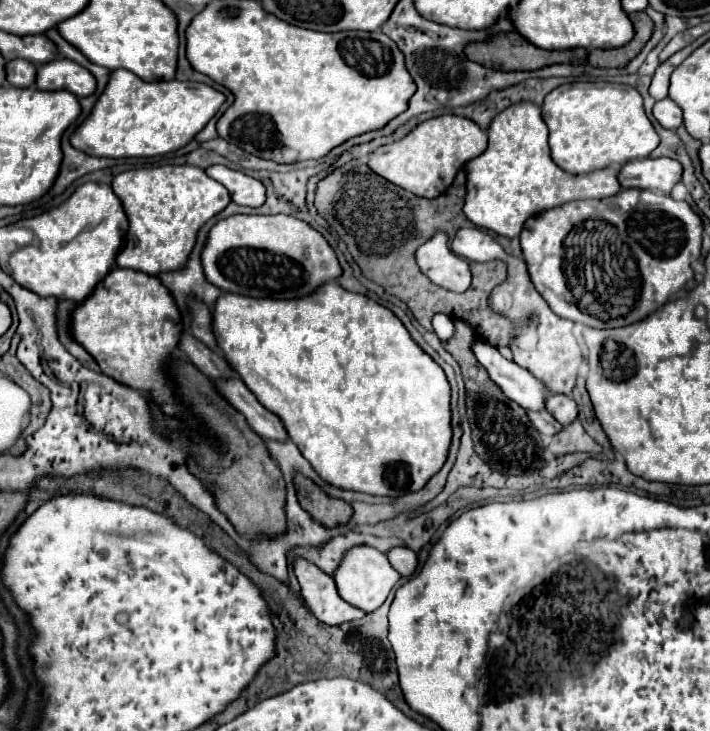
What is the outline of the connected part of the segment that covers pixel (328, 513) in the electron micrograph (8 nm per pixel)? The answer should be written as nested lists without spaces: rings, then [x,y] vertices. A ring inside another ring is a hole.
[[[303,475],[295,477],[295,489],[301,507],[323,527],[333,529],[339,525],[347,525],[353,517],[353,507],[349,503],[327,497],[311,479]]]

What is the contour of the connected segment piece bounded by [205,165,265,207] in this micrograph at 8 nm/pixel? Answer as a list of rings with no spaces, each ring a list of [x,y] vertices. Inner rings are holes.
[[[213,165],[205,171],[211,179],[219,181],[223,187],[227,187],[231,199],[237,205],[245,207],[261,207],[265,203],[265,187],[261,181],[241,173],[227,169],[225,165]]]

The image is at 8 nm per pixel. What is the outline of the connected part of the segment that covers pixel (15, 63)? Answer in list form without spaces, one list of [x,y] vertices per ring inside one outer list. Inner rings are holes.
[[[13,59],[7,63],[7,81],[13,87],[31,87],[35,85],[37,67],[23,59]]]

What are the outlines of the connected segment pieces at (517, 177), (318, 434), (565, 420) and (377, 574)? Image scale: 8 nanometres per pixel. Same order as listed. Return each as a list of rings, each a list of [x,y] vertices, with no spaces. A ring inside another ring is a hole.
[[[517,103],[507,107],[493,119],[487,135],[487,151],[465,165],[467,197],[463,211],[475,227],[493,231],[507,239],[519,239],[523,223],[533,215],[571,201],[611,197],[621,189],[617,171],[613,167],[587,175],[571,175],[559,169],[549,159],[549,131],[541,111],[533,103]]]
[[[329,281],[323,287],[319,287],[313,295],[293,301],[275,301],[275,299],[253,299],[243,297],[235,293],[225,293],[217,299],[213,307],[213,333],[217,337],[219,347],[225,353],[225,359],[231,363],[231,367],[237,371],[237,375],[247,383],[247,387],[255,393],[259,403],[263,403],[269,411],[281,417],[285,423],[285,429],[291,437],[291,441],[299,447],[301,455],[313,465],[313,469],[319,473],[323,481],[327,481],[333,487],[347,489],[347,491],[359,491],[367,495],[379,495],[379,497],[399,497],[405,493],[419,491],[427,485],[431,475],[435,475],[443,463],[447,461],[449,447],[451,447],[451,387],[443,373],[443,369],[411,339],[403,323],[383,305],[375,303],[373,299],[345,291],[339,283]]]
[[[549,395],[547,397],[547,411],[559,421],[559,423],[563,423],[563,425],[569,425],[569,423],[573,423],[575,419],[577,419],[577,415],[579,415],[579,411],[577,411],[577,403],[571,399],[571,397],[567,397],[567,395]]]
[[[361,545],[361,547],[353,547],[351,551],[345,553],[333,579],[337,583],[339,595],[347,603],[351,603],[353,607],[359,607],[365,613],[371,613],[385,603],[389,591],[395,587],[395,583],[401,579],[401,575],[391,567],[391,563],[387,561],[387,557],[383,553],[379,553],[373,547]]]

